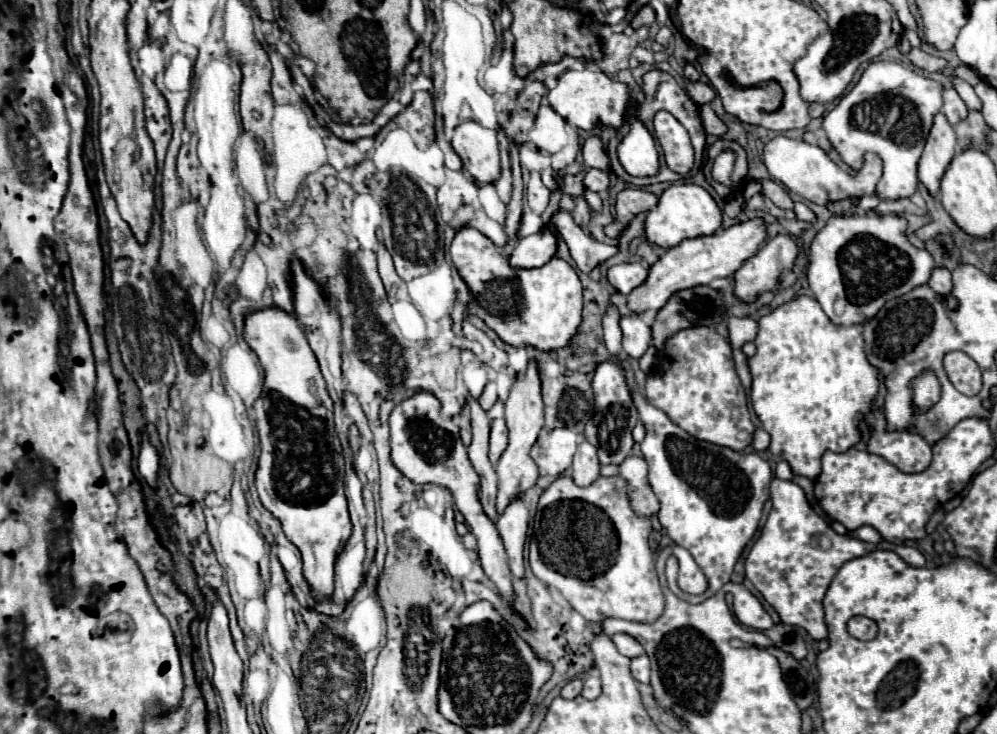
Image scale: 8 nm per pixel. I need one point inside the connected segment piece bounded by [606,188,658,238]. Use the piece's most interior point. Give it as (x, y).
(631, 201)

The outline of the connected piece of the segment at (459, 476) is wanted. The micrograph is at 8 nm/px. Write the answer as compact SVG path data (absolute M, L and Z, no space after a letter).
M418 390L410 398L396 404L388 418L390 450L392 450L390 460L408 480L416 484L438 484L452 492L454 502L462 512L468 530L478 540L478 556L484 574L496 584L504 604L508 608L514 608L516 596L512 588L512 572L508 568L508 556L494 522L482 510L478 498L478 474L474 474L474 468L470 466L468 452L458 434L458 426L454 426L450 420L444 420L440 410L442 410L442 402L430 390Z

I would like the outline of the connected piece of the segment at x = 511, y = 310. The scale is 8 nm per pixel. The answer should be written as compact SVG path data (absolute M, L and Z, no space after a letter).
M472 226L456 232L450 256L470 290L470 314L484 320L502 342L514 348L532 346L538 352L552 352L570 344L582 322L582 286L568 262L552 258L540 268L514 268L508 256Z

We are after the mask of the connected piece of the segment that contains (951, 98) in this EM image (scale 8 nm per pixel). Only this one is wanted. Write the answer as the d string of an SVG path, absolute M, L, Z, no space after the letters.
M944 88L942 90L942 100L944 100L944 108L942 114L946 116L946 120L950 124L958 124L962 118L966 118L968 108L962 102L962 98L958 96L958 92L954 88Z

